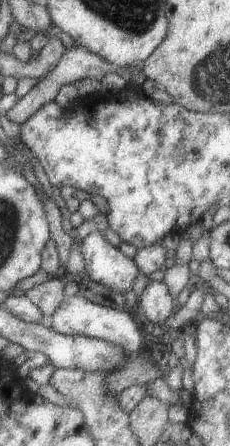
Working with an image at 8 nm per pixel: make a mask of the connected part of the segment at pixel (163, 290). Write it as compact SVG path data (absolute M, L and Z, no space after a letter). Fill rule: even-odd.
M151 281L141 295L138 303L138 312L141 318L154 324L165 325L173 317L173 295L168 283Z

